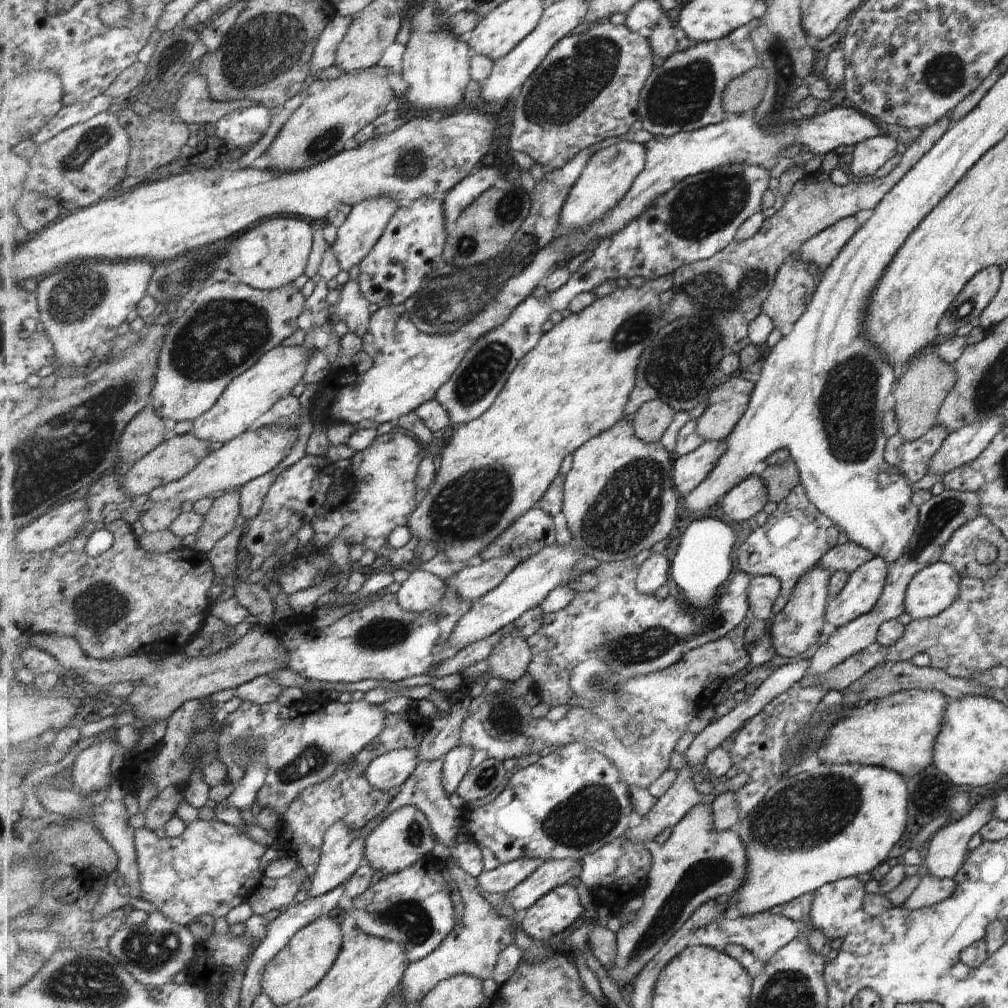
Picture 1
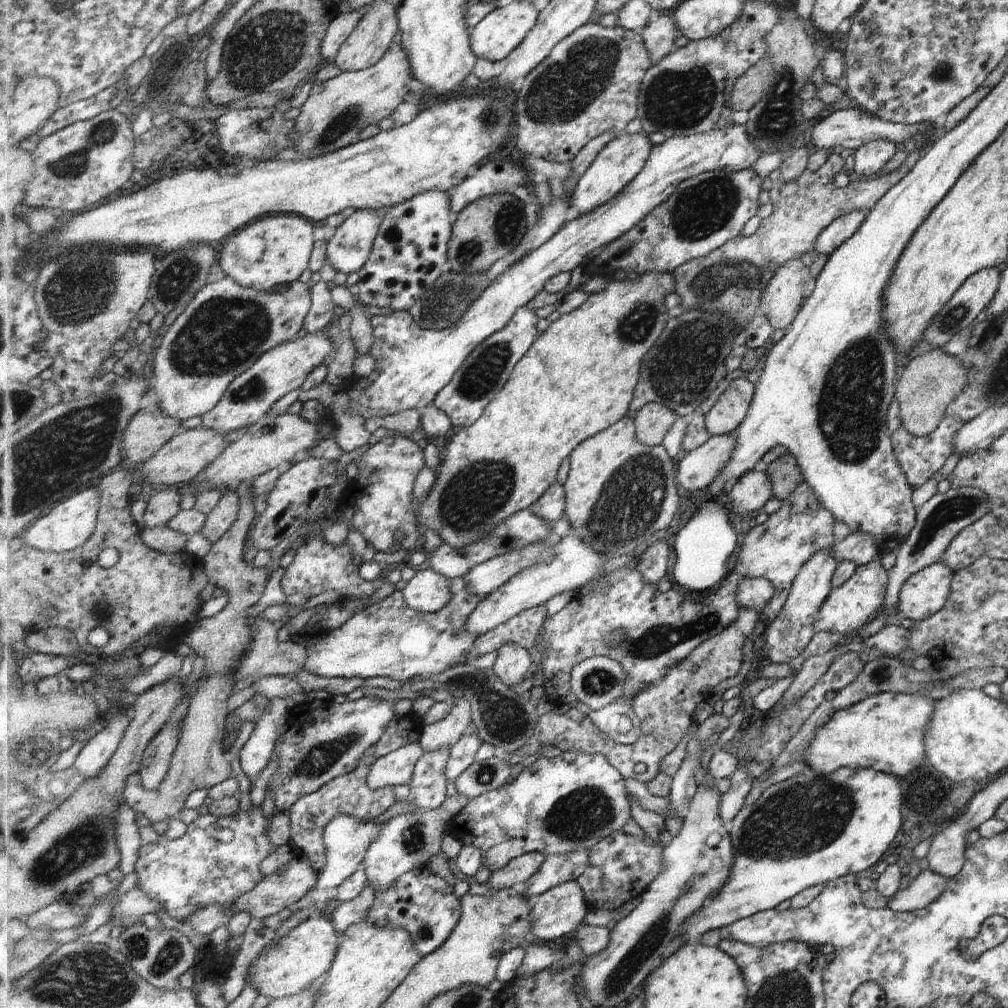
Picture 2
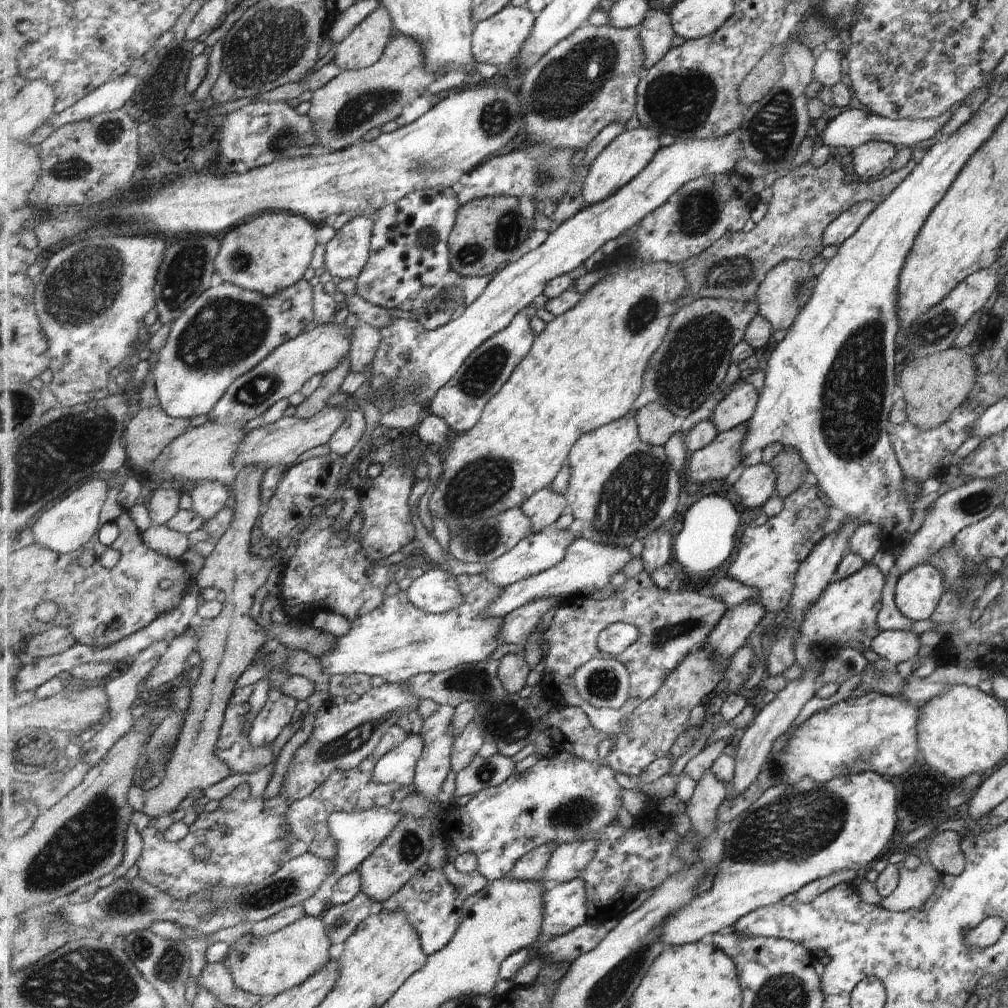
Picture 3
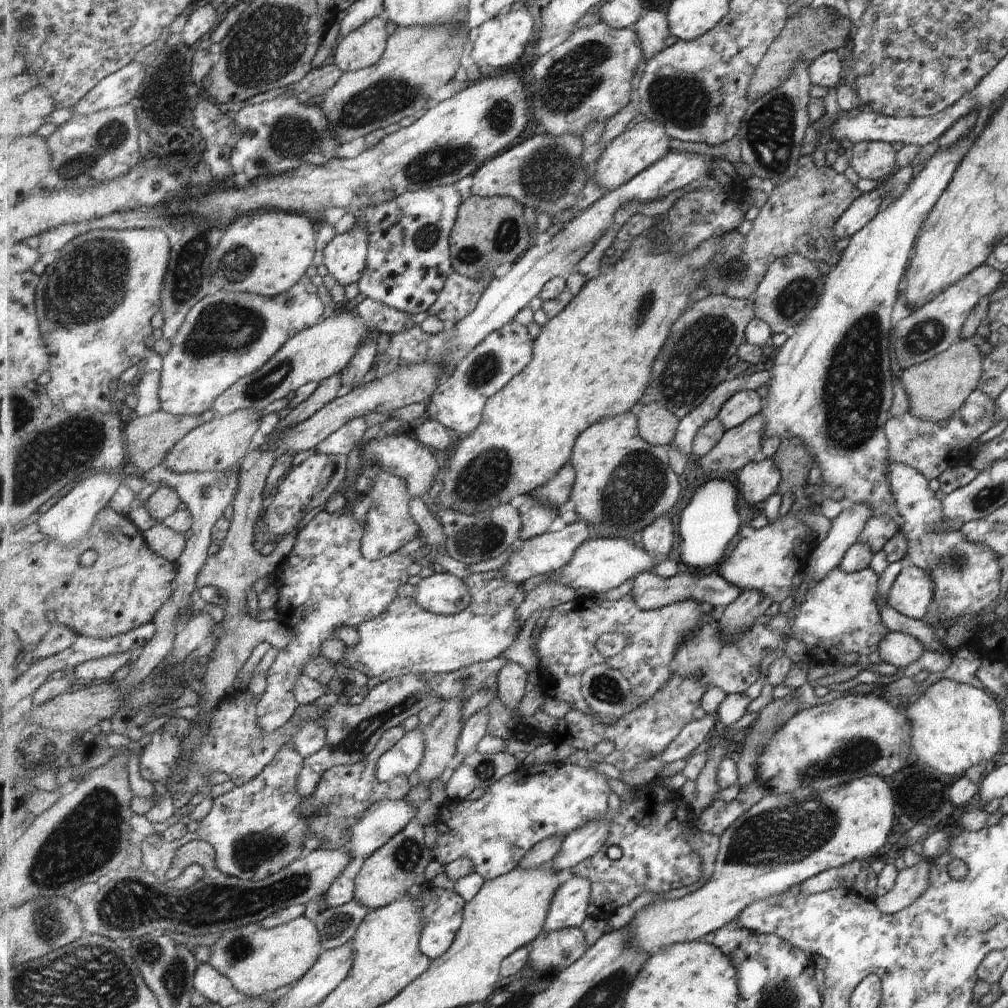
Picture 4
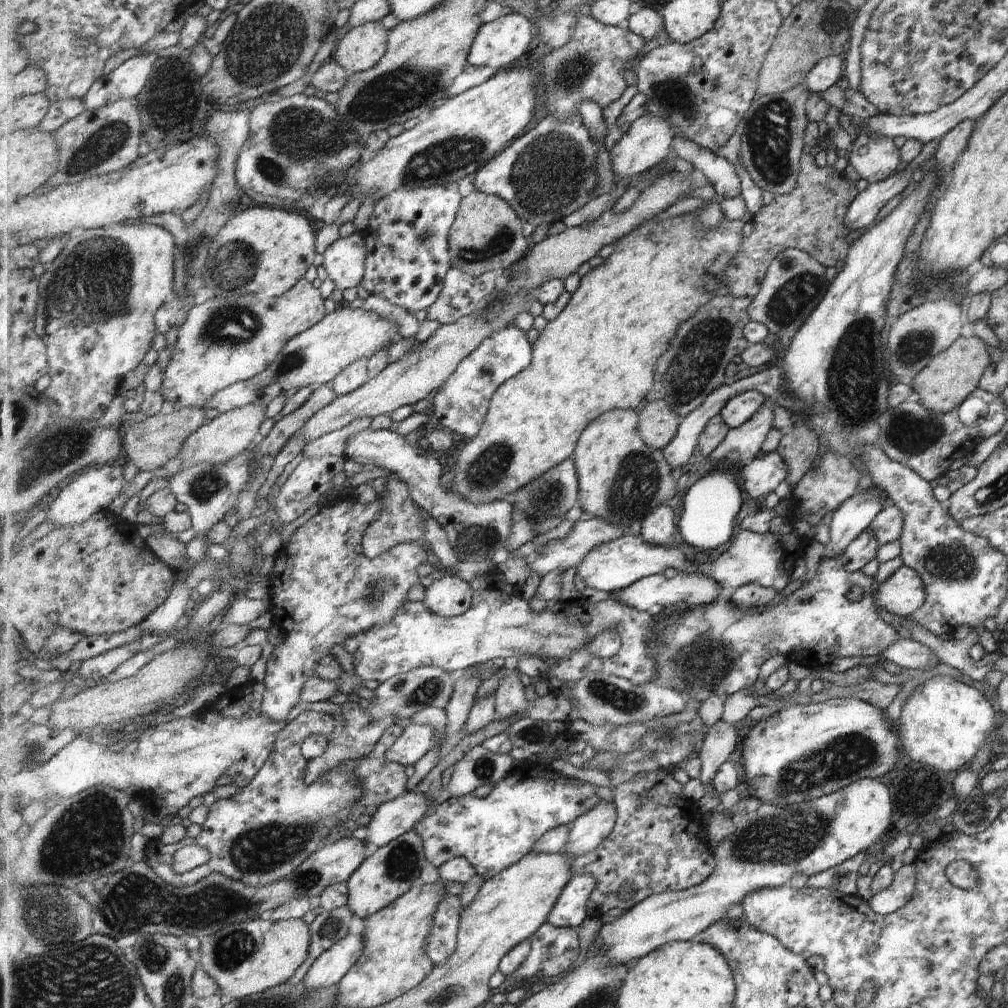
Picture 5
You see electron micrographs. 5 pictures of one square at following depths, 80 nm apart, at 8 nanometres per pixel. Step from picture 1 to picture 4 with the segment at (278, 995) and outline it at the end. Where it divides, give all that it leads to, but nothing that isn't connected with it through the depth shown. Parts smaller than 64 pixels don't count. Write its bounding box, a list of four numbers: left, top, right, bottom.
[207,915,325,997]

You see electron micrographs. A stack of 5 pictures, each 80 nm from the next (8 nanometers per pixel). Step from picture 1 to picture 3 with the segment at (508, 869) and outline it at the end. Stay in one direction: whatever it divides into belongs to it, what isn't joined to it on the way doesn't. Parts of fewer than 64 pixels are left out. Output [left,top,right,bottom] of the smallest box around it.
[509,844,559,881]

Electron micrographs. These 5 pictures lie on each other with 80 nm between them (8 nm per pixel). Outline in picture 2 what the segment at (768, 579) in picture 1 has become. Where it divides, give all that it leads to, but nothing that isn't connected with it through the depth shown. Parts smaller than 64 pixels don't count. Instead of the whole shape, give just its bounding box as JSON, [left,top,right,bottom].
[735,578,776,616]

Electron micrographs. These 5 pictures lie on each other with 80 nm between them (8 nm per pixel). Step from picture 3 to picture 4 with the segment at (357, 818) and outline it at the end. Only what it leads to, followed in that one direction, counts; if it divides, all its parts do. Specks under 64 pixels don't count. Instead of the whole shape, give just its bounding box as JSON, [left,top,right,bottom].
[345,800,417,860]

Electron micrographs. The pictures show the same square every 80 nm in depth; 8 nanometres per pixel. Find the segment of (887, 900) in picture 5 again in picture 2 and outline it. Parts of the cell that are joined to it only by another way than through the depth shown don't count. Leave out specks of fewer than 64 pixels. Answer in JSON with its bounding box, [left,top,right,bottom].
[886,869,947,913]

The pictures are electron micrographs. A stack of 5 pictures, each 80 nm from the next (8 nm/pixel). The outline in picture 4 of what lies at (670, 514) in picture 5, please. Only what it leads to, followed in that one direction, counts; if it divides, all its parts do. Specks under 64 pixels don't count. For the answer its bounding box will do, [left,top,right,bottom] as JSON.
[642,516,675,562]

